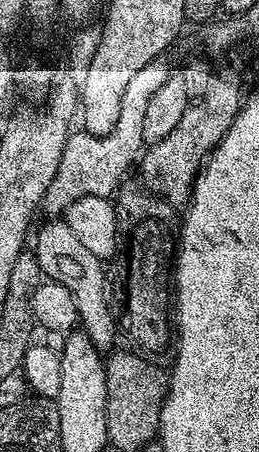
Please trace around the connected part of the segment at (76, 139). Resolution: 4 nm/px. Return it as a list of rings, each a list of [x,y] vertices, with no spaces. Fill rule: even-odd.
[[[165,57],[153,58],[151,62],[148,64],[144,64],[144,68],[140,68],[140,72],[136,72],[136,76],[132,76],[132,81],[128,84],[128,89],[124,92],[124,100],[120,100],[120,116],[119,119],[116,120],[116,126],[112,128],[110,132],[105,134],[104,136],[96,136],[95,134],[89,134],[85,128],[79,129],[78,131],[71,133],[71,136],[68,141],[64,144],[64,156],[60,156],[60,166],[56,168],[56,176],[52,176],[52,184],[48,184],[48,188],[46,189],[46,197],[44,199],[44,210],[47,210],[47,215],[50,216],[58,216],[61,215],[64,211],[67,210],[68,207],[71,206],[73,202],[76,200],[80,200],[84,196],[100,196],[101,198],[110,198],[111,195],[115,193],[123,185],[124,179],[122,177],[126,174],[126,169],[129,168],[133,162],[137,163],[139,161],[140,155],[144,150],[144,143],[142,140],[142,125],[144,124],[144,108],[148,108],[148,100],[152,100],[152,95],[160,88],[162,84],[164,84],[164,80],[166,79],[168,73],[168,67],[166,67],[167,59]]]

